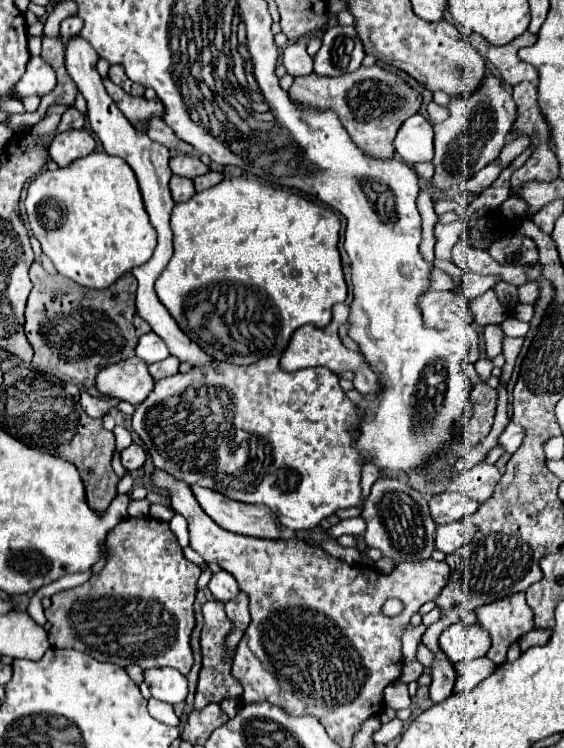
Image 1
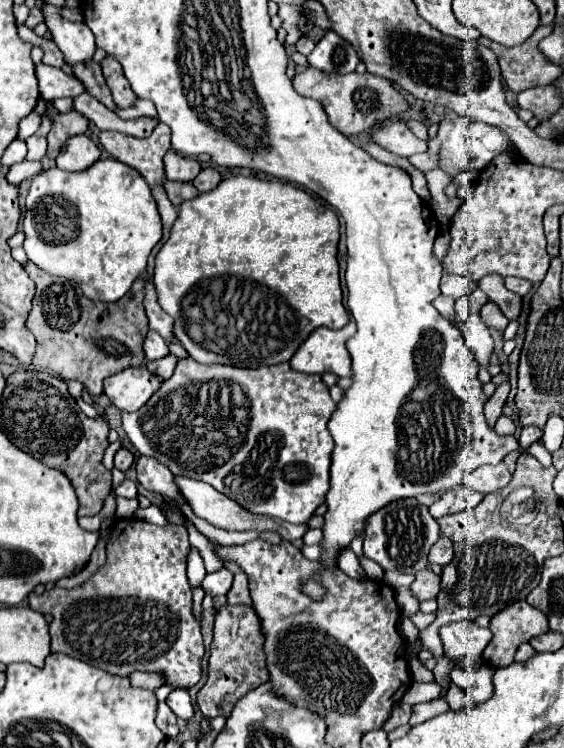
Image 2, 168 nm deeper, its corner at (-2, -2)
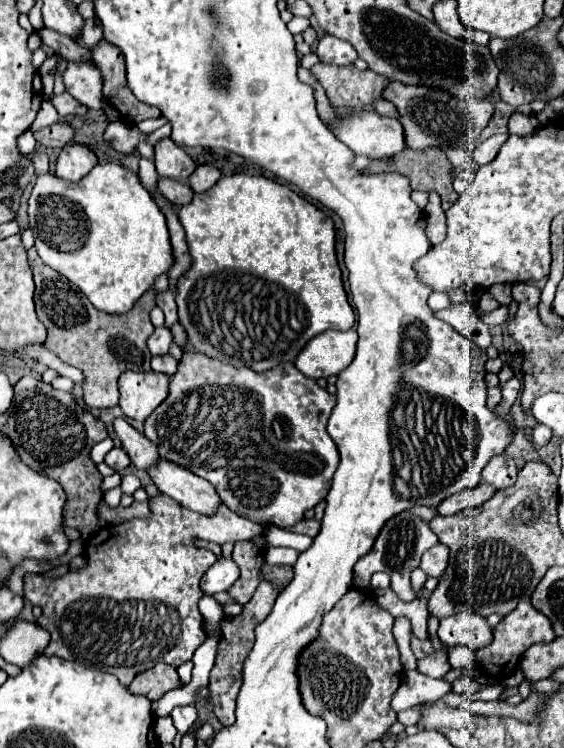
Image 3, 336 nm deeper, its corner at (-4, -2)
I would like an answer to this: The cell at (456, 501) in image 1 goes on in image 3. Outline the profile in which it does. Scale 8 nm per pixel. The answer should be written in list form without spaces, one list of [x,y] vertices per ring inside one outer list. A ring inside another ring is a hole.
[[[479,484],[471,490],[463,490],[463,492],[457,492],[449,498],[445,498],[439,506],[437,506],[437,512],[441,516],[451,516],[451,514],[457,514],[465,508],[475,508],[475,506],[481,506],[483,502],[487,502],[497,490],[487,486],[487,484]]]

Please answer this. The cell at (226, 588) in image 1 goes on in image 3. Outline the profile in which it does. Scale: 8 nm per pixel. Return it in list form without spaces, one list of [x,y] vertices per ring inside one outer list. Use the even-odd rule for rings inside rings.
[[[219,558],[205,574],[201,580],[201,590],[205,594],[217,594],[223,590],[229,590],[235,580],[239,578],[239,568],[233,560],[223,560]]]

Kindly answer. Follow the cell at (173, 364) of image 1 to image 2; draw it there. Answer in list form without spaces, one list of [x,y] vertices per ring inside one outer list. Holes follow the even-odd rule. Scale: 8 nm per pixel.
[[[167,354],[163,360],[153,360],[153,362],[147,362],[145,366],[147,366],[149,372],[167,380],[167,378],[171,378],[171,374],[175,370],[175,364],[177,364],[177,358],[173,354]]]

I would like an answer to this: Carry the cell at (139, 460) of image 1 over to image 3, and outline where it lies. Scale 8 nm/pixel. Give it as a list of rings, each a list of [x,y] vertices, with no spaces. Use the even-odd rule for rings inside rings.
[[[113,448],[113,450],[105,456],[105,462],[107,462],[115,472],[123,472],[123,470],[131,464],[131,460],[129,460],[129,456],[125,454],[123,448]]]

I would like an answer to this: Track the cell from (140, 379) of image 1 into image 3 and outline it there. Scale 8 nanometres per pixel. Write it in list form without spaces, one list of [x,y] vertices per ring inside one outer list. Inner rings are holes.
[[[123,372],[119,378],[119,406],[125,416],[143,422],[165,398],[169,378],[157,372]]]

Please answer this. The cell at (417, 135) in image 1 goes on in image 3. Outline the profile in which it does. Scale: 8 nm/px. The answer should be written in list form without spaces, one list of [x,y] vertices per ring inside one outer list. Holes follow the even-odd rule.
[[[355,112],[339,120],[333,132],[341,142],[355,150],[357,156],[395,156],[405,148],[405,132],[399,120],[379,116],[377,112]]]

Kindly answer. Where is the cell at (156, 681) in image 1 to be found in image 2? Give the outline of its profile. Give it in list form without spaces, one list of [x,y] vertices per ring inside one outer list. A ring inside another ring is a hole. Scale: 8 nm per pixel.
[[[177,688],[169,694],[167,698],[167,706],[175,712],[177,718],[183,718],[183,720],[189,720],[193,716],[193,704],[191,704],[191,698],[187,694],[187,690],[183,688]]]

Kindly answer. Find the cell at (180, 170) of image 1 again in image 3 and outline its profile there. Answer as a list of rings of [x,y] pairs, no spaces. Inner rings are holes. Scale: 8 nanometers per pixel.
[[[163,138],[155,144],[155,166],[159,176],[175,180],[187,180],[195,170],[195,162],[171,138]]]

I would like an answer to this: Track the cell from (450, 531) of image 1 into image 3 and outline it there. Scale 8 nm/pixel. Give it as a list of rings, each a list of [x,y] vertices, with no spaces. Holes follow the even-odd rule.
[[[437,544],[433,548],[429,548],[423,558],[421,558],[421,568],[427,572],[427,576],[441,576],[447,568],[447,558],[449,558],[449,550],[445,544]]]

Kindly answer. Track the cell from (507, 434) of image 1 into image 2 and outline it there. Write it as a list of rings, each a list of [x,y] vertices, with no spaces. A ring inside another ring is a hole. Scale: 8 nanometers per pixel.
[[[527,426],[527,428],[521,430],[519,446],[521,446],[521,448],[527,448],[527,446],[531,446],[533,442],[539,442],[541,436],[543,436],[543,430],[541,430],[541,428],[537,428],[537,426]]]

